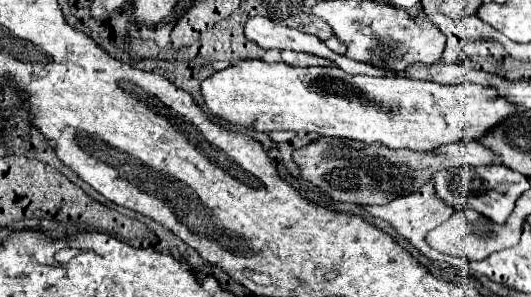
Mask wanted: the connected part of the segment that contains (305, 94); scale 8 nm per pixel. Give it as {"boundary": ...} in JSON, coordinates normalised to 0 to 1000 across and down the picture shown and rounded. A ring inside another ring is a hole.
{"boundary":[[[446,205],[443,219],[401,246],[382,273],[379,313],[390,360],[416,401],[446,428],[476,428],[484,441],[574,441],[597,461],[646,461],[684,481],[718,481],[736,502],[774,508],[819,508],[823,495],[895,475],[913,461],[936,414],[970,387],[970,360],[944,333],[928,293],[906,293],[898,279],[831,286],[815,273],[785,273],[770,259],[691,259],[657,253],[638,226],[552,226],[540,212],[499,205]]]}

